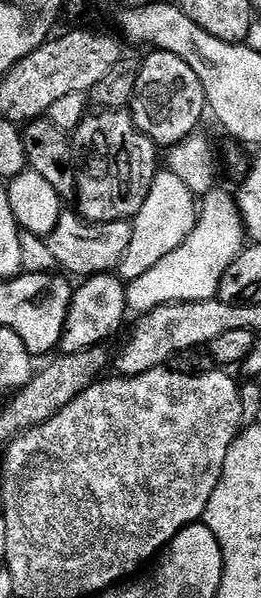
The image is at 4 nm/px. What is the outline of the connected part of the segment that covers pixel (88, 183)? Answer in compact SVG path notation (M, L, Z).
M125 109L93 112L86 115L71 133L73 171L77 174L75 209L86 221L129 221L137 216L139 207L143 207L143 199L147 199L147 191L151 191L151 183L159 171L159 149L151 138L137 130Z

